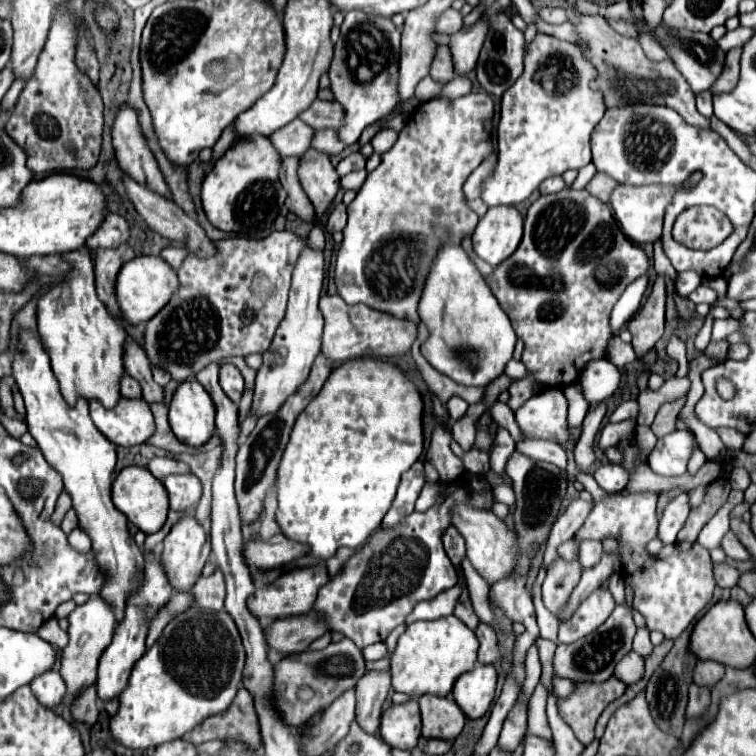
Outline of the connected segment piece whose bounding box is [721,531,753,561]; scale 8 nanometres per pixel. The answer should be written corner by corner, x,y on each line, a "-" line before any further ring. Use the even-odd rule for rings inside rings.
731,531
723,537
721,547
723,547
723,551
725,551
729,557
733,557
733,559
737,559
737,561
751,561
751,559
753,559
751,553
741,545
741,541
739,541

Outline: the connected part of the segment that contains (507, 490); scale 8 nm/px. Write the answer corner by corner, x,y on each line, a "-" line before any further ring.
507,483
493,485
493,497
495,497
495,501
499,501
499,503
505,503
505,505
511,505
511,503
515,503
513,489
511,489
511,485
507,485

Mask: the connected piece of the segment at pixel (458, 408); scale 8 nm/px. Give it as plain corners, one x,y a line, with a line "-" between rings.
451,397
451,399
447,401
447,409
449,409
449,415
451,415
453,421
457,421
459,417
463,417
468,407
468,403
463,401
461,397

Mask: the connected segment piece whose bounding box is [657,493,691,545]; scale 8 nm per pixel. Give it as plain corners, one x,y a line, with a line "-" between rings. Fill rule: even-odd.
679,493
679,495
665,507
663,519
661,519
661,523
659,523
659,533
657,533
657,537
661,539
663,545
675,543
677,533
679,533
679,529
683,527
689,511
691,511
691,505
689,505
689,495
687,495
687,493

